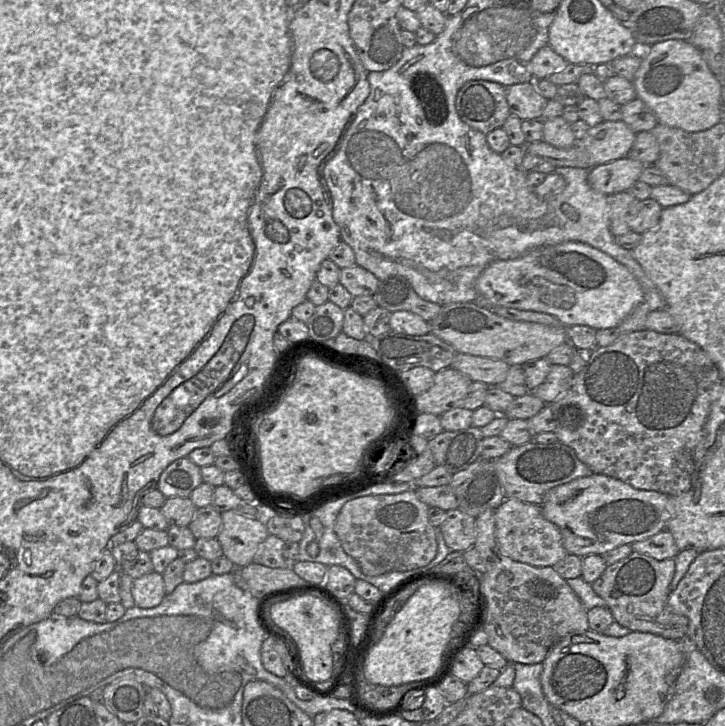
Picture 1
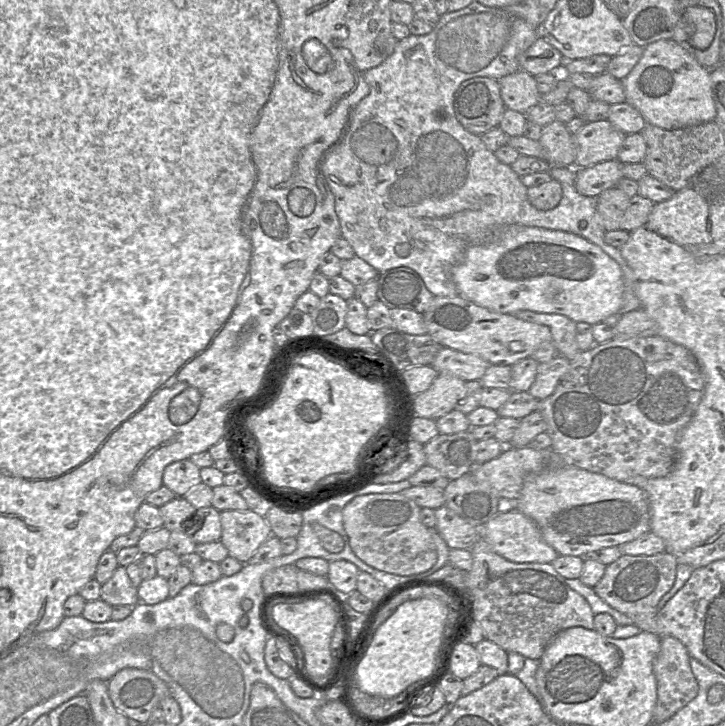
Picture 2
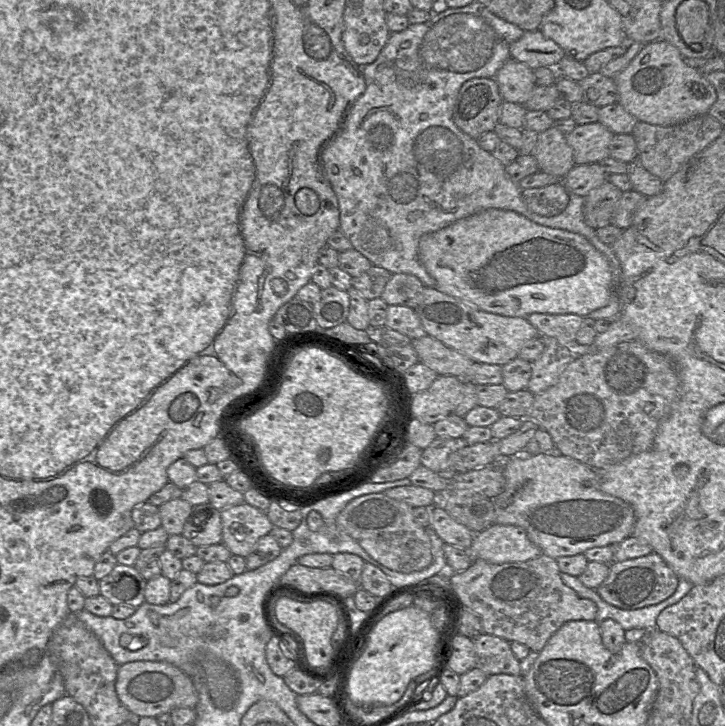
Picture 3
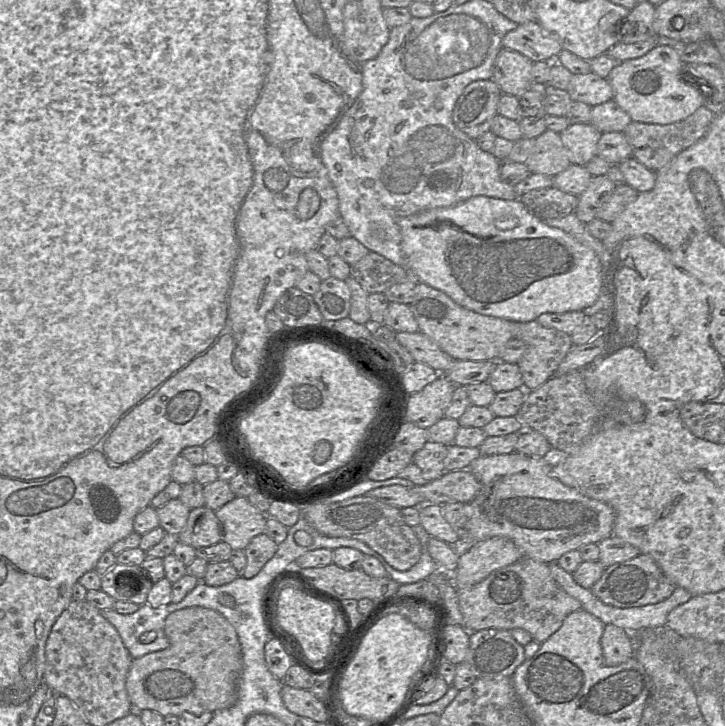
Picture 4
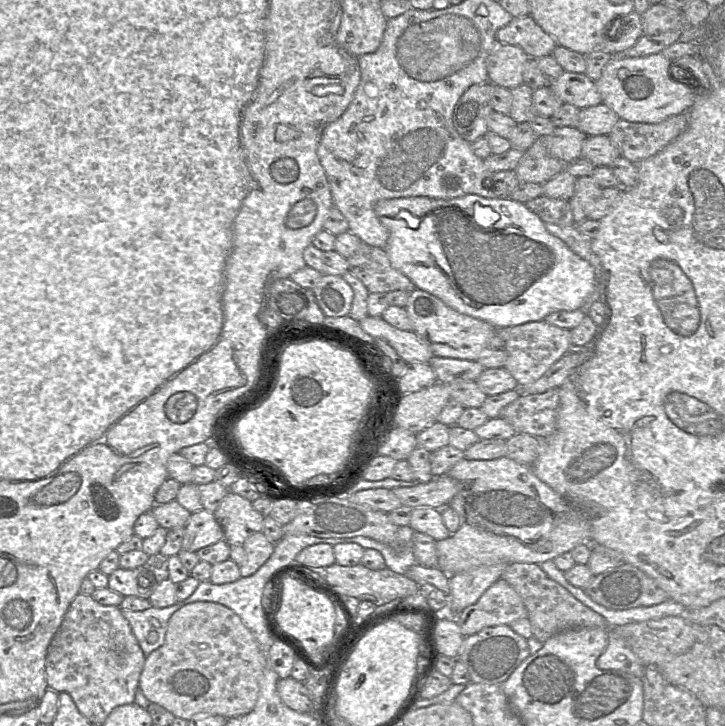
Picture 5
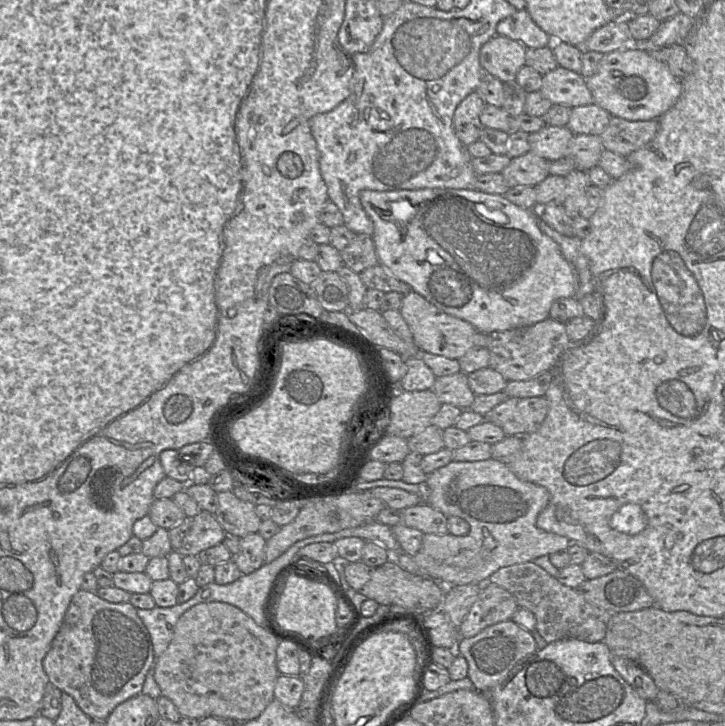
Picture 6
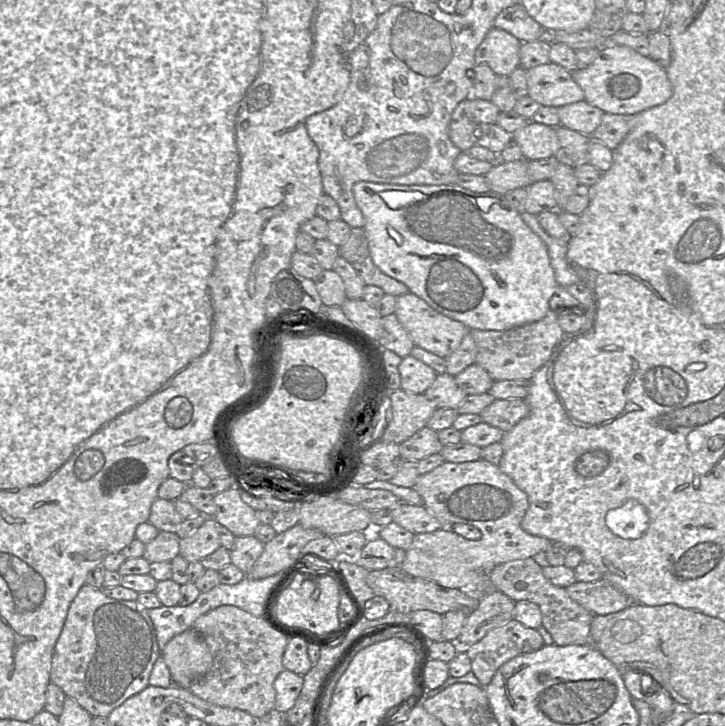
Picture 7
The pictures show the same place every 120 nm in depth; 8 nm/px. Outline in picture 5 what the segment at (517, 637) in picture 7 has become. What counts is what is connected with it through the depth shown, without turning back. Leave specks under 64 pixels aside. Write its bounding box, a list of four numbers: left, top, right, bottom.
[457,625,529,684]

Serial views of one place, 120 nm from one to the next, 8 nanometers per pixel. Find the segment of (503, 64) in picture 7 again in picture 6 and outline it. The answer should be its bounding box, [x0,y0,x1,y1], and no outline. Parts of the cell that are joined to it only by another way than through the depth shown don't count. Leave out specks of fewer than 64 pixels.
[480,34,526,83]

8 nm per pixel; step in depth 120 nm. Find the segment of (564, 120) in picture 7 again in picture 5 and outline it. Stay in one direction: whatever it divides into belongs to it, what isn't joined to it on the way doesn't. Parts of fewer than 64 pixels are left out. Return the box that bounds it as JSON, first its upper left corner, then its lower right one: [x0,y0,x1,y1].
[577,103,619,136]

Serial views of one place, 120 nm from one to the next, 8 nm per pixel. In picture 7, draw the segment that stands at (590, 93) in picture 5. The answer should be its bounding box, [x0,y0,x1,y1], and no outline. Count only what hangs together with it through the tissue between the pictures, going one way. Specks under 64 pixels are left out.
[526,62,585,107]

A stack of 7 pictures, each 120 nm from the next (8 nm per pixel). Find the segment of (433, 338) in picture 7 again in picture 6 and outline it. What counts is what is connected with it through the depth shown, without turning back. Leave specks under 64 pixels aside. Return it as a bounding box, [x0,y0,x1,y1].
[399,290,477,359]

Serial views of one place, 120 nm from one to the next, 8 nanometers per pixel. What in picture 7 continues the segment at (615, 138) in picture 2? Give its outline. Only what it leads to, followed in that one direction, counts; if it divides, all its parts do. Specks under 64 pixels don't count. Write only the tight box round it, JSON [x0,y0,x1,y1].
[512,121,557,160]

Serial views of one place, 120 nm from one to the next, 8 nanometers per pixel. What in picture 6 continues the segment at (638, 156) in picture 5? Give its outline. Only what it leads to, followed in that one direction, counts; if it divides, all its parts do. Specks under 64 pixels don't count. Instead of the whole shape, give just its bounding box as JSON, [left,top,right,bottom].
[600,116,659,157]

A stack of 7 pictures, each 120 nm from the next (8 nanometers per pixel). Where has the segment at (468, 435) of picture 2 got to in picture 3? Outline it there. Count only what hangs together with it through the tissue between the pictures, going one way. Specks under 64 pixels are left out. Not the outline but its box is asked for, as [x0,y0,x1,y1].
[421,437,469,479]

